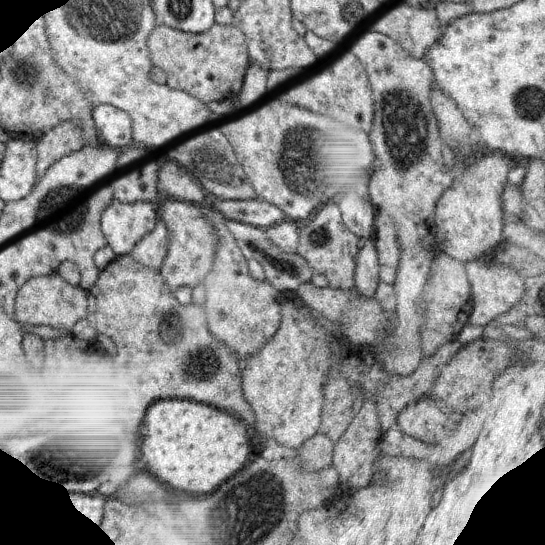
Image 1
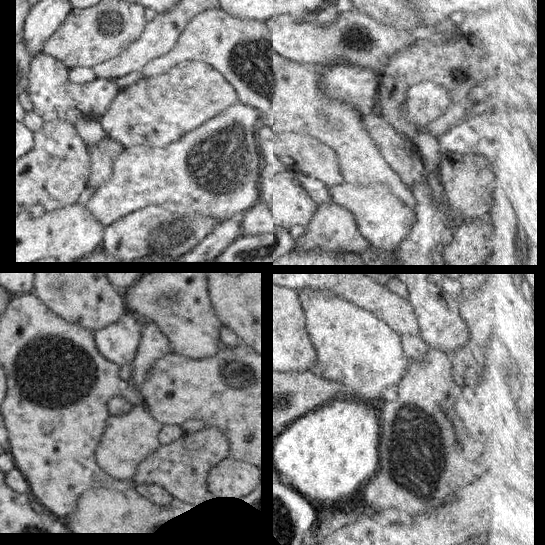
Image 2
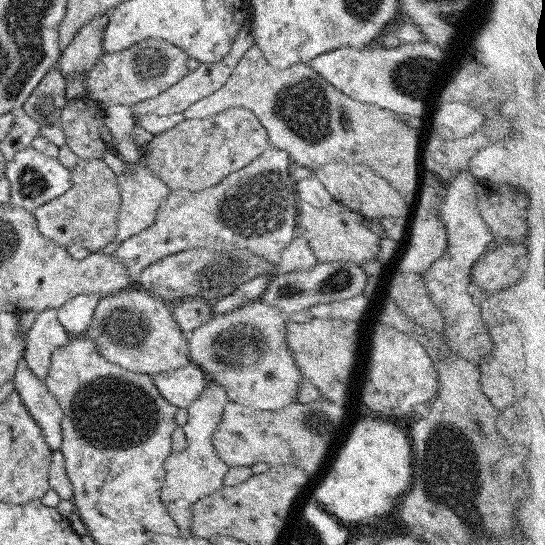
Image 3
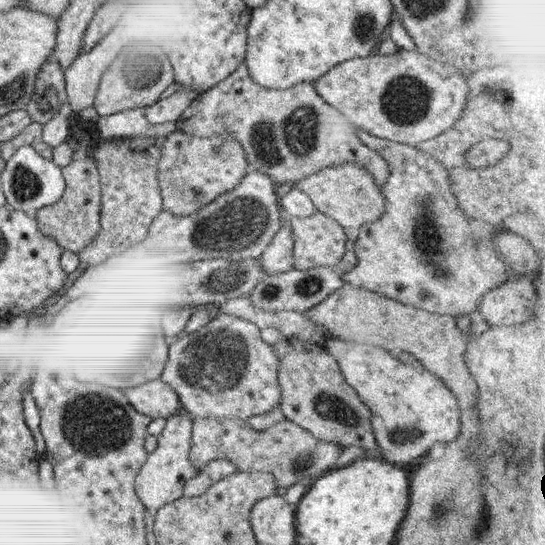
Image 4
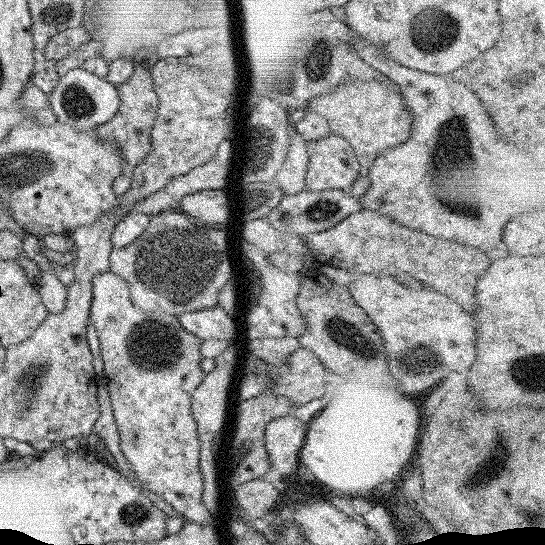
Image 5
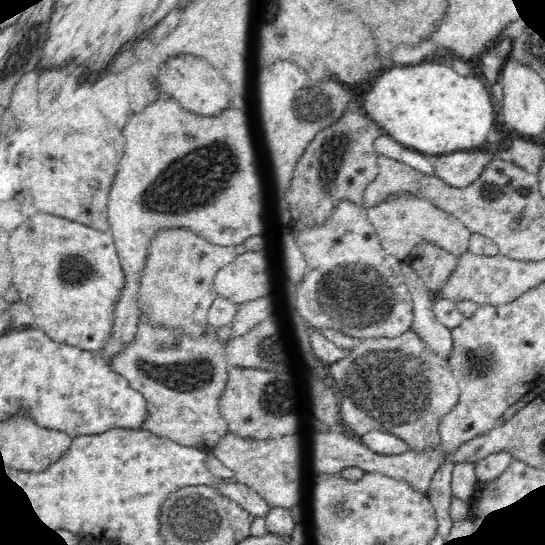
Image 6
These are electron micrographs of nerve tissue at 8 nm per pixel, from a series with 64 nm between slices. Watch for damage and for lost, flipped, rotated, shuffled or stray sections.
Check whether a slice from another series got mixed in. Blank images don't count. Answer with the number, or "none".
none

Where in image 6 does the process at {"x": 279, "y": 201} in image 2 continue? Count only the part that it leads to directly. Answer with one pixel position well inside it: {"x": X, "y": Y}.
{"x": 247, "y": 278}

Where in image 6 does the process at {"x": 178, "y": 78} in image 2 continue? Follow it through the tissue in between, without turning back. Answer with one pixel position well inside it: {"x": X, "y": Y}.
{"x": 260, "y": 405}

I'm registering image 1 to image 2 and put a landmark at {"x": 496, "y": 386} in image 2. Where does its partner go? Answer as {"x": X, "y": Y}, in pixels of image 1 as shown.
{"x": 348, "y": 533}

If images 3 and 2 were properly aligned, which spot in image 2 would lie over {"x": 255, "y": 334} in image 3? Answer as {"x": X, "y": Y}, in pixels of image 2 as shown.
{"x": 182, "y": 287}

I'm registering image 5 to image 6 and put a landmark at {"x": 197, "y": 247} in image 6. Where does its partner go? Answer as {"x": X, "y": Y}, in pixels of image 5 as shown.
{"x": 387, "y": 138}

